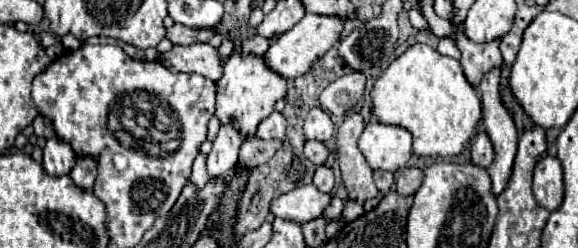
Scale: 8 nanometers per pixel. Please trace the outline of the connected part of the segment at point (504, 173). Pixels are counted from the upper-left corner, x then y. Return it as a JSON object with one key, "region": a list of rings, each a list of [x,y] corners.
{"region":[[[492,69],[488,71],[480,85],[478,85],[478,91],[482,95],[482,107],[484,107],[484,129],[494,145],[494,153],[496,153],[496,159],[494,163],[488,167],[488,173],[490,173],[490,179],[492,179],[492,193],[498,197],[508,181],[510,181],[510,175],[512,175],[512,167],[514,167],[514,157],[516,157],[516,149],[518,149],[518,129],[512,121],[512,115],[508,113],[508,109],[504,107],[502,99],[500,99],[500,69]]]}

